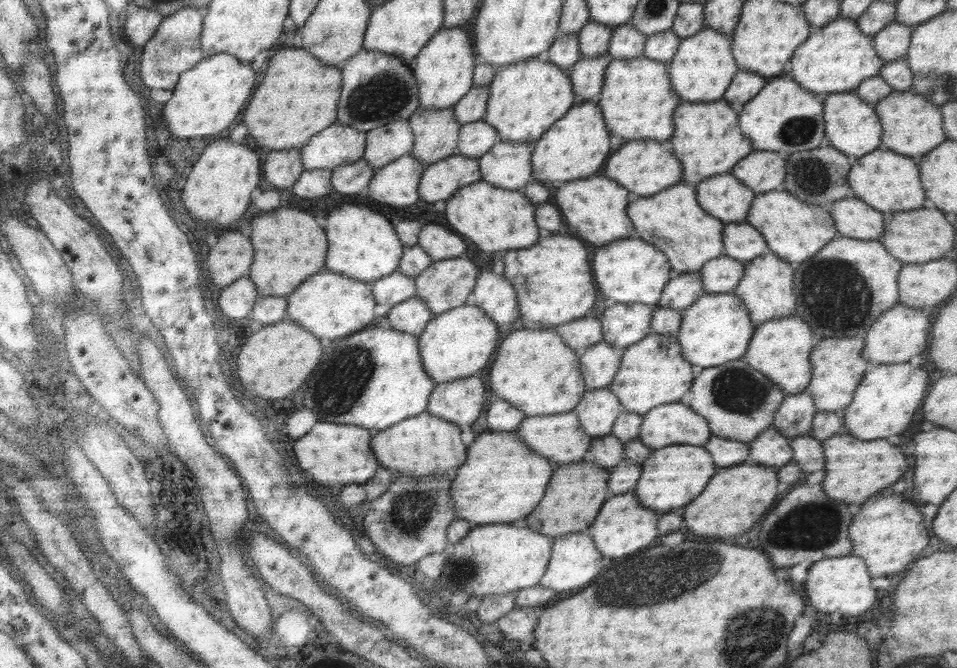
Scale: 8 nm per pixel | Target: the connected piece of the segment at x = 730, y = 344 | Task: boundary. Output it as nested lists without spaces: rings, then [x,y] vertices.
[[[705,293],[682,313],[680,330],[676,337],[681,346],[682,358],[692,364],[692,367],[713,368],[744,357],[756,326],[740,297],[734,293]]]

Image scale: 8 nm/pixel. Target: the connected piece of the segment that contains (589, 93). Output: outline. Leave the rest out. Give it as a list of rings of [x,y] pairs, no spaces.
[[[606,54],[596,58],[582,57],[569,70],[574,91],[574,106],[591,102],[597,104],[604,84],[605,70],[613,58]]]

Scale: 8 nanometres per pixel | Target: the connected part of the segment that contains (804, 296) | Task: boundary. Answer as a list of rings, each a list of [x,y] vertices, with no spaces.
[[[836,236],[832,239],[818,254],[812,256],[812,258],[807,258],[804,262],[800,264],[792,263],[792,266],[795,267],[794,273],[794,294],[796,295],[797,300],[797,309],[794,315],[797,317],[803,318],[804,322],[812,329],[814,333],[814,340],[816,342],[821,341],[826,338],[865,338],[865,334],[868,332],[872,323],[883,313],[886,312],[889,308],[892,308],[894,305],[899,302],[899,288],[898,288],[898,275],[903,267],[903,262],[900,262],[897,258],[894,258],[892,254],[885,249],[885,246],[881,243],[880,240],[876,241],[863,241],[855,238],[848,238],[842,236]]]

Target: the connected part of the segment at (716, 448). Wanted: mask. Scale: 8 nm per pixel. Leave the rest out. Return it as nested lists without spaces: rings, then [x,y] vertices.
[[[712,435],[704,447],[718,468],[728,468],[746,462],[749,457],[749,443],[720,438]]]

